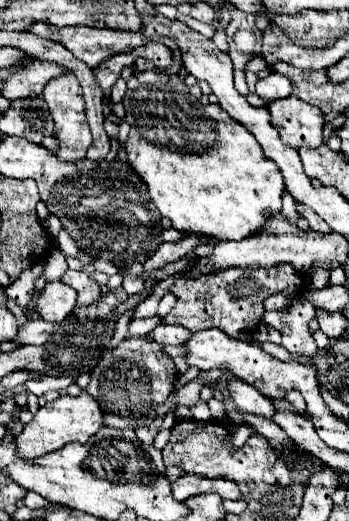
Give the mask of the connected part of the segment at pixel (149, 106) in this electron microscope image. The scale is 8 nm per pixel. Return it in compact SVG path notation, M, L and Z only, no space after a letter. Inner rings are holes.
M134 71L126 83L128 89L122 99L126 107L124 121L132 127L126 141L128 165L140 175L142 183L146 183L150 201L158 207L162 217L172 221L174 229L240 241L262 227L268 219L264 213L280 213L284 189L280 169L264 157L260 143L256 143L256 139L220 105L202 105L190 95L180 75L168 75L164 71Z

